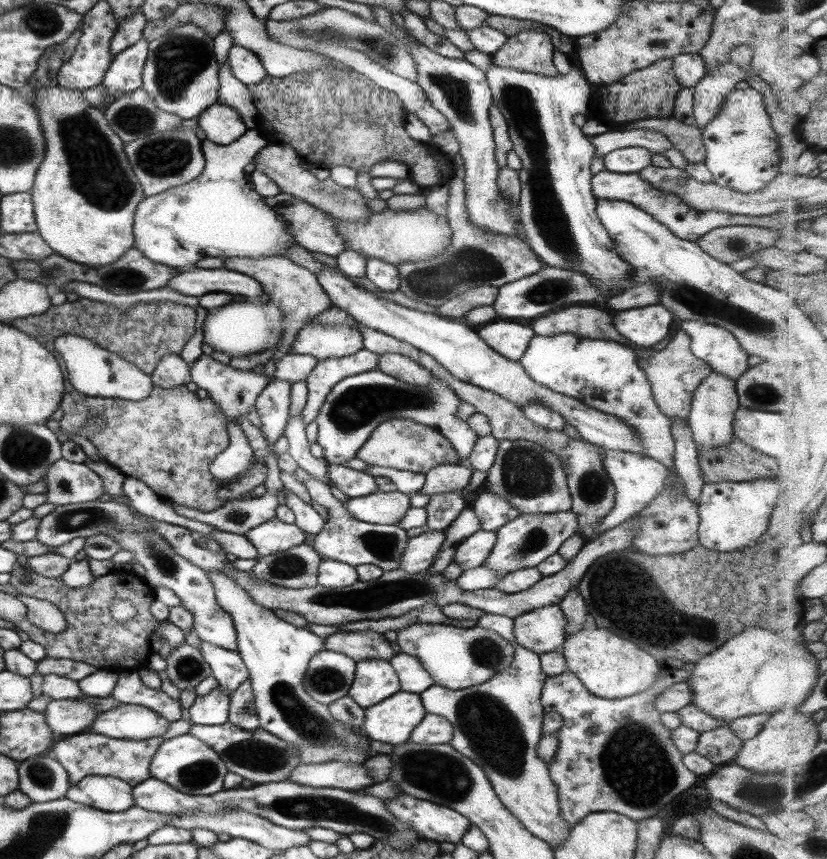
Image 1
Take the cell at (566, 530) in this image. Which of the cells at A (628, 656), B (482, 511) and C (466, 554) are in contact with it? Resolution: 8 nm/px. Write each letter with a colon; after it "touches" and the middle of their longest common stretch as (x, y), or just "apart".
A: apart
B: touches (507, 521)
C: touches (490, 547)

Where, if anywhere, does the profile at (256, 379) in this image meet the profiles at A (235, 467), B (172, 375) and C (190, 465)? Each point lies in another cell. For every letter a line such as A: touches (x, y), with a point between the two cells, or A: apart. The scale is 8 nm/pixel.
A: touches (231, 420)
B: touches (189, 374)
C: touches (218, 409)

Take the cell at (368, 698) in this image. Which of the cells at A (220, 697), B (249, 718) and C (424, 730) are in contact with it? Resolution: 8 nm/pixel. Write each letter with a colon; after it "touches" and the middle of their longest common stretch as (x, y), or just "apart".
A: apart
B: apart
C: apart

